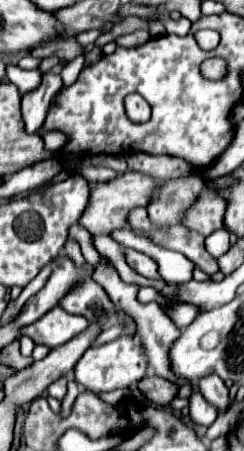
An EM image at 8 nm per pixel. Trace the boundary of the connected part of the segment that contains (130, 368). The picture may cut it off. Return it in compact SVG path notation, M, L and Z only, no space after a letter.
M124 334L112 342L88 348L74 370L76 382L88 388L90 392L110 392L116 388L128 388L140 382L146 374L148 374L148 358L144 354L144 346L138 334Z

